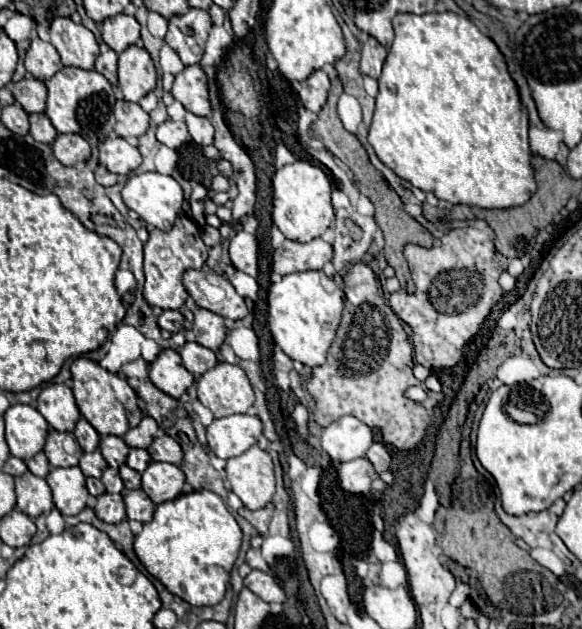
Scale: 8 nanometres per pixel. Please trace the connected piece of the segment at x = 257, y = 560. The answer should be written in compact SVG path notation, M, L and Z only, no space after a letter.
M250 547L250 549L248 549L248 553L246 553L246 563L248 563L252 569L268 571L268 565L266 565L266 561L260 557L260 549L254 549L254 547Z

